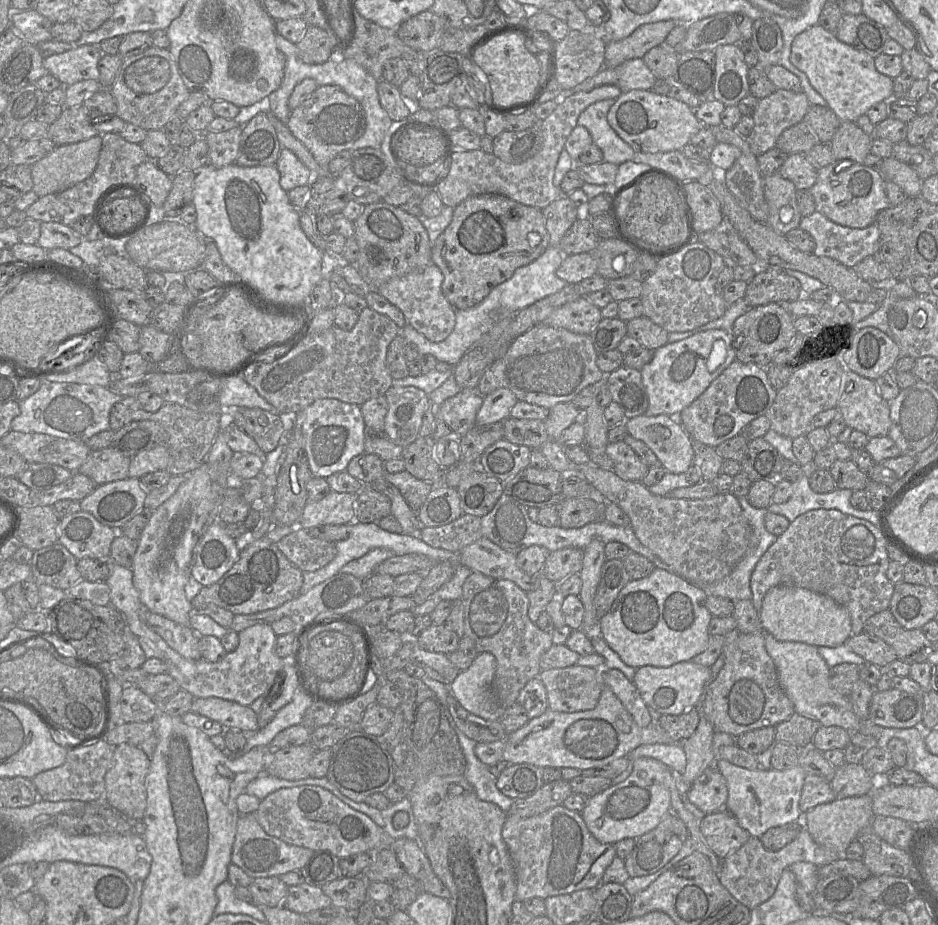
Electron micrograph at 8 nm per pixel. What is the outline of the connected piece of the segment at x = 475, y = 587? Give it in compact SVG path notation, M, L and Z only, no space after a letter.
M471 572L463 584L461 600L463 603L464 635L474 641L477 653L489 652L496 659L496 671L491 690L503 708L517 702L520 691L542 671L540 659L553 645L552 636L538 628L528 617L529 600L527 592L514 582L495 579L479 572Z

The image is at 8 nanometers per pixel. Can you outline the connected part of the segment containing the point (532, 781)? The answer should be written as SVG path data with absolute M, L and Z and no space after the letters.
M528 763L511 764L499 774L496 786L501 793L513 800L527 798L545 784L543 769Z

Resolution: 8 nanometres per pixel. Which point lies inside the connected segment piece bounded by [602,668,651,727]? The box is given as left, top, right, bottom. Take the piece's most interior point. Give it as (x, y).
(624, 689)

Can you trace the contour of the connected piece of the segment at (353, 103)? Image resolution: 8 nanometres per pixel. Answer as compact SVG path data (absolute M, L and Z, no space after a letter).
M334 85L318 86L318 88L297 108L291 111L286 122L287 127L312 154L316 162L327 168L331 160L343 150L351 150L366 131L366 114L361 104L343 89Z

